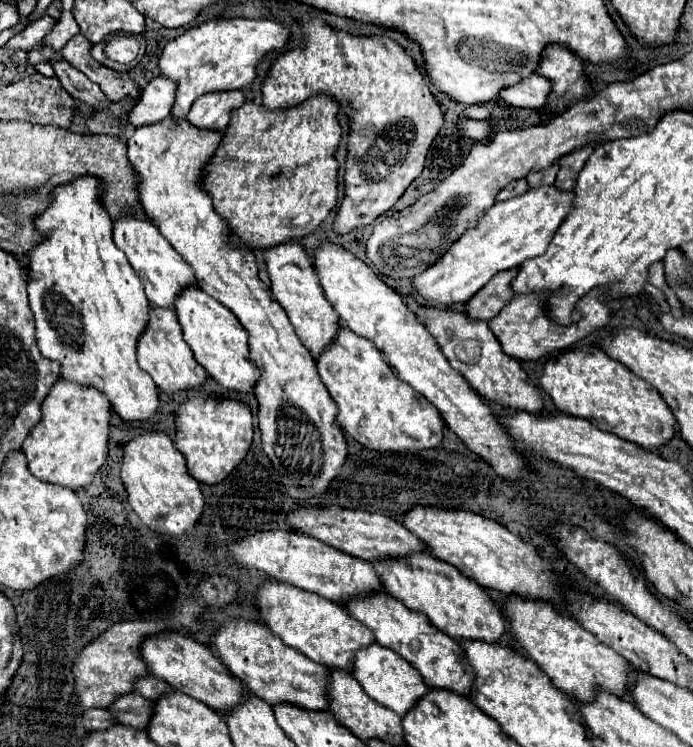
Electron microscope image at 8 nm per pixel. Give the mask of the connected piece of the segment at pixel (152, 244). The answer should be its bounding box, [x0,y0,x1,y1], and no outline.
[113,216,197,310]

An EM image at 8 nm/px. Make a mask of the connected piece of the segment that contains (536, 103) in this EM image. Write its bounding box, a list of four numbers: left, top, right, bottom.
[499,74,551,108]

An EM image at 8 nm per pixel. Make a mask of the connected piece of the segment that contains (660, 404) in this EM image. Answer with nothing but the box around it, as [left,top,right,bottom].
[541,350,675,450]

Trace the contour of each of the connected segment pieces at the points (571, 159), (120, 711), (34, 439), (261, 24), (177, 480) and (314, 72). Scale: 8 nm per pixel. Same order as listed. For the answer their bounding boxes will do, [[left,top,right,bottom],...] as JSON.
[[555,146,593,190],[109,692,155,728],[23,378,111,490],[159,18,289,118],[121,432,205,538],[263,14,443,234]]

